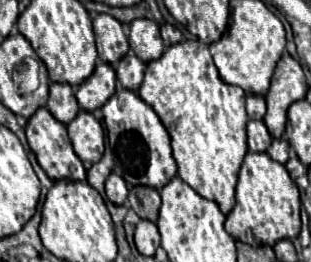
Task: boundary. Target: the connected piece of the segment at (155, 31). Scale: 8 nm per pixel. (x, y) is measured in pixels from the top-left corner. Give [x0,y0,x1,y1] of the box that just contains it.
[129,18,165,62]

